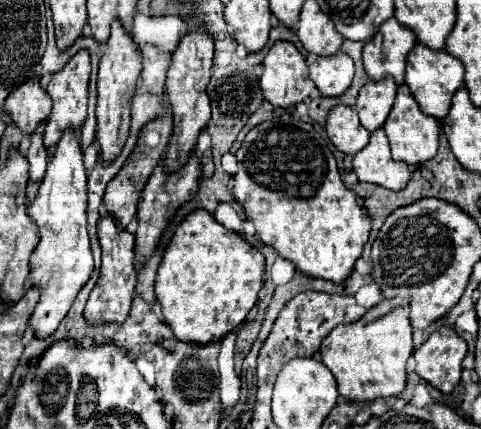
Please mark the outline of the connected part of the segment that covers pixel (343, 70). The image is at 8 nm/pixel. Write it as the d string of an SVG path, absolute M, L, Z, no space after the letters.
M344 53L332 57L318 57L310 65L310 79L316 83L324 97L342 95L354 77L354 61Z

